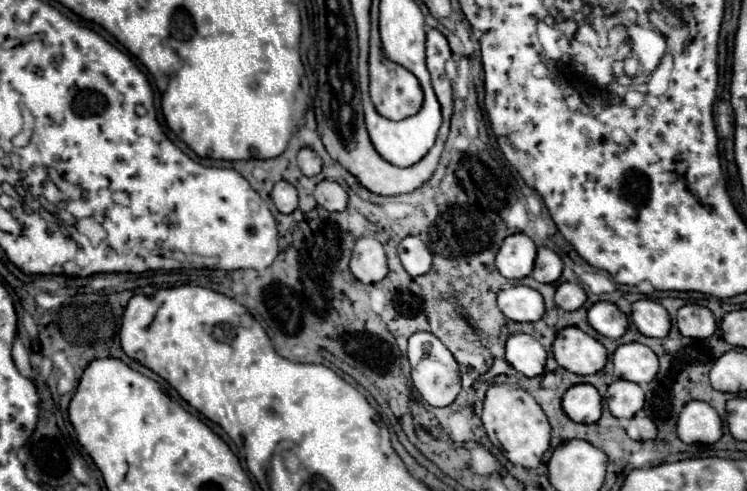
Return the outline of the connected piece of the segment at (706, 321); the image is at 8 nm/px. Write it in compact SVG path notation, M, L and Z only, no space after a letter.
M684 305L678 309L676 325L684 337L706 339L716 331L716 321L710 309L702 305Z

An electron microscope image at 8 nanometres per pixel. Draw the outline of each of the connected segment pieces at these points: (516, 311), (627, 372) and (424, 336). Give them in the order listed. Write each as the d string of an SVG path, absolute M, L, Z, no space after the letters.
M512 285L498 293L500 311L512 321L538 321L544 315L542 295L526 285Z
M642 343L620 345L612 355L612 363L614 363L614 373L620 379L634 383L648 383L658 373L656 353Z
M414 333L408 339L408 361L412 369L412 383L422 395L422 399L432 407L446 407L450 405L456 395L460 393L460 371L454 367L452 353L444 347L444 343L432 333Z

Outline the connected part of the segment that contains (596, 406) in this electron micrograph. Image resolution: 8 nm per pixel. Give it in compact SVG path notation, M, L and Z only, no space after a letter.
M572 385L562 399L566 415L576 423L596 423L602 413L602 399L592 385Z

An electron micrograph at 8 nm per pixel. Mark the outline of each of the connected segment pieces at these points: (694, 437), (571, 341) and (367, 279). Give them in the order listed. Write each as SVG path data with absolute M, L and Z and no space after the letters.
M692 401L684 405L684 411L676 423L678 437L688 443L716 443L722 437L722 421L718 413L704 401Z
M578 327L560 329L552 343L552 353L560 367L578 375L598 373L606 365L604 345Z
M370 237L358 239L352 251L350 271L364 285L382 281L388 273L388 267L386 267L386 255L384 255L380 241L370 239Z

